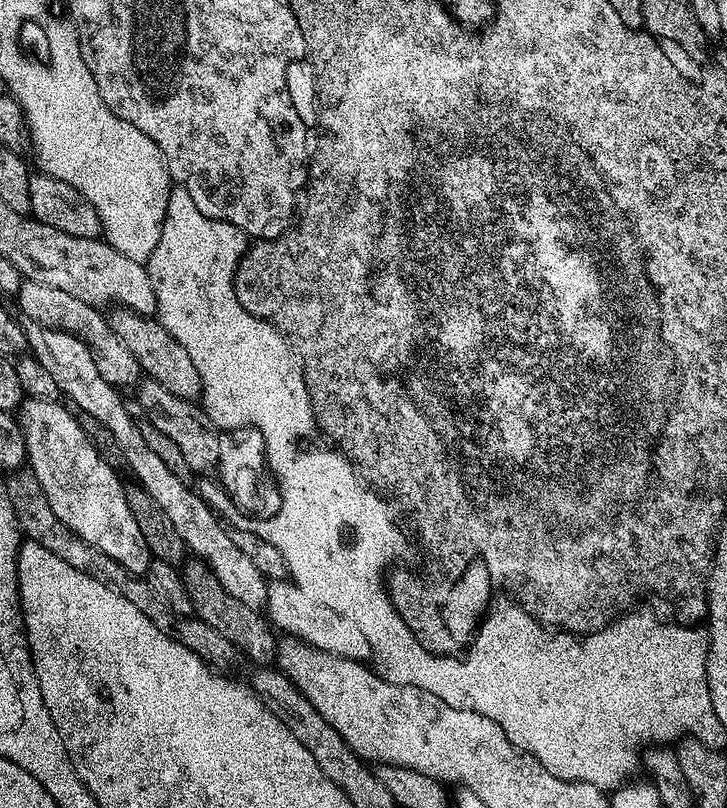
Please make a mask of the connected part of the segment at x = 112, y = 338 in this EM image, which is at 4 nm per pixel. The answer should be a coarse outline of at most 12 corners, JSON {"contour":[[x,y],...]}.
{"contour":[[25,279],[27,319],[84,340],[106,382],[124,390],[142,373],[101,309]]}

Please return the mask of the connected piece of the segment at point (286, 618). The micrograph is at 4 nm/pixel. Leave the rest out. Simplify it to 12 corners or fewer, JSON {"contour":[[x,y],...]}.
{"contour":[[291,579],[267,585],[273,629],[311,648],[364,662],[355,620],[314,602]]}

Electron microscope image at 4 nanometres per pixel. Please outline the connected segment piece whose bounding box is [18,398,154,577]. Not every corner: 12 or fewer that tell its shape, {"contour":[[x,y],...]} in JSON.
{"contour":[[29,398],[27,467],[78,538],[143,577],[121,473],[75,415]]}

